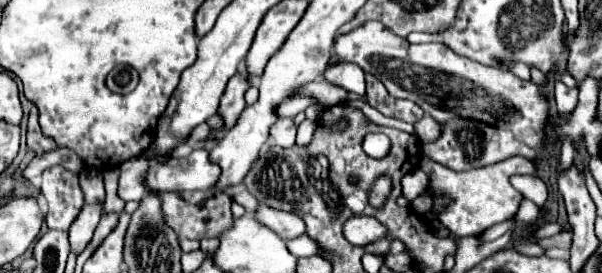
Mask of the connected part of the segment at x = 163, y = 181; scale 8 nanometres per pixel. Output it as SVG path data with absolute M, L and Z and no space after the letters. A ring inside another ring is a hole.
M205 149L193 151L187 159L189 167L181 169L183 159L169 159L169 163L151 163L143 185L147 191L197 191L211 189L219 179L219 167L209 161Z

